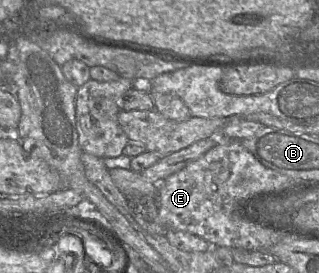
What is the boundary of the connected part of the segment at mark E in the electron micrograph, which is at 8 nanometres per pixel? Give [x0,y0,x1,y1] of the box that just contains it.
[149,140,302,252]

